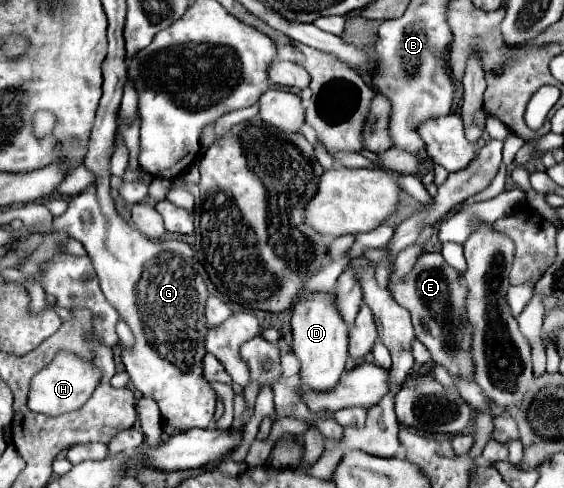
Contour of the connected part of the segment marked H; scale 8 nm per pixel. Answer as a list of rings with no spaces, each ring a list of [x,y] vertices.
[[[58,352],[56,360],[34,376],[31,380],[28,398],[28,407],[34,412],[58,416],[62,412],[78,410],[92,395],[98,384],[98,368],[78,360],[74,354]]]

